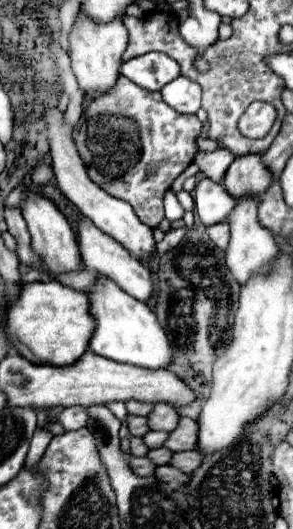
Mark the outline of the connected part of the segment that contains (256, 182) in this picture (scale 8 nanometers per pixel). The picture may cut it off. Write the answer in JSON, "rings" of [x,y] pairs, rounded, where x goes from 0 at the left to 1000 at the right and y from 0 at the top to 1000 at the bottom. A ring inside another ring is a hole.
{"rings":[[[833,295],[805,299],[765,333],[765,355],[785,371],[805,378],[874,367],[894,367],[928,344],[928,333],[915,333],[908,314],[887,306],[887,295]]]}

